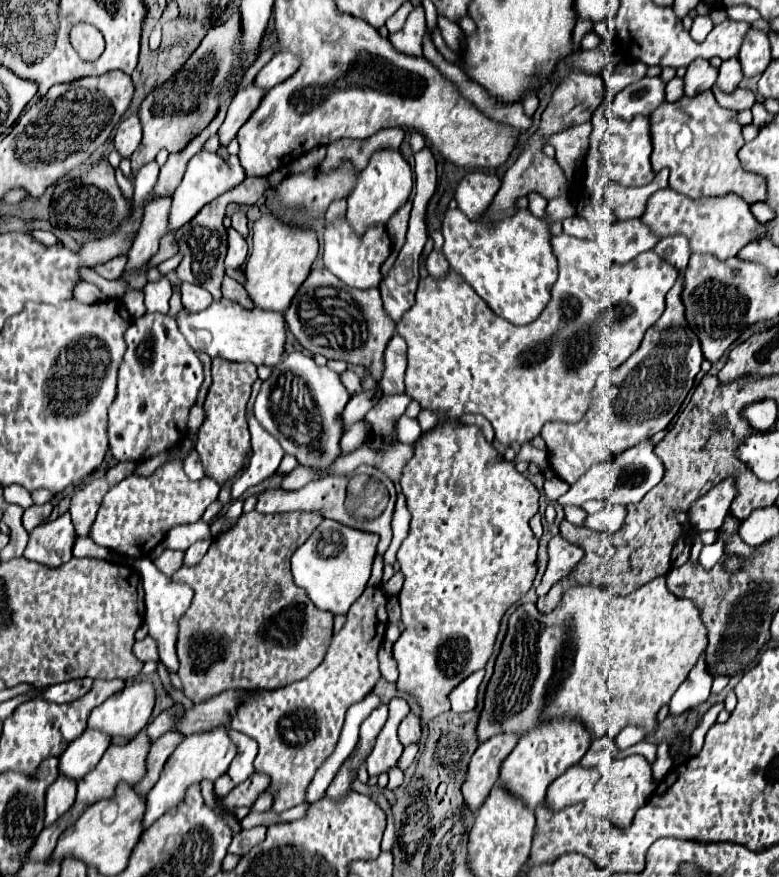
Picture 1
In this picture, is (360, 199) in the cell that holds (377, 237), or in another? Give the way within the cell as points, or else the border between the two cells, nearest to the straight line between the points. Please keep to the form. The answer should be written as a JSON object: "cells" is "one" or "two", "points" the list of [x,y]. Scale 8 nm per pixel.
{"cells":"two","points":[[346,217],[351,228],[359,236],[363,236],[371,226],[386,225]]}

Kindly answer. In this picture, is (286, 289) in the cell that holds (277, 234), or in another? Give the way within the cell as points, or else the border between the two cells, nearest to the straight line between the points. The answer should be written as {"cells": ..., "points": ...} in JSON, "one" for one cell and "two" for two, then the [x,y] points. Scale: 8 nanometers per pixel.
{"cells":"one","points":[[283,279]]}

